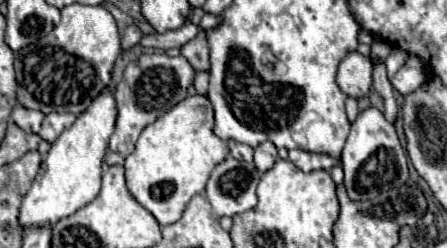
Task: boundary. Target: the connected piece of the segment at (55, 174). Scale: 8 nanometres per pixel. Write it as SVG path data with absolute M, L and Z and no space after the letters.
M103 89L99 99L95 99L95 103L91 103L91 107L51 145L19 209L19 225L23 231L31 227L51 227L99 195L101 163L111 131L115 131L115 99L111 89Z

